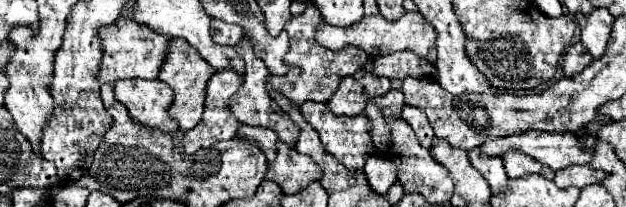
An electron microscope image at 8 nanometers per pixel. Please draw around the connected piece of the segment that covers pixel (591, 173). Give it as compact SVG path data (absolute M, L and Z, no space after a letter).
M567 166L563 170L557 170L555 174L555 184L559 188L569 188L569 186L589 186L589 184L597 184L605 178L603 170L593 170L591 166Z

